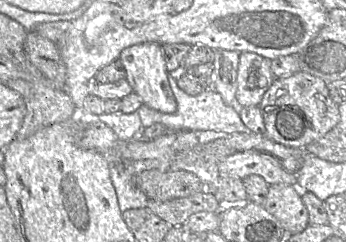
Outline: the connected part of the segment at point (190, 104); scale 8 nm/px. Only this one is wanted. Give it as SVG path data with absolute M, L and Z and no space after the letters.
M169 75L168 81L177 103L174 113L168 114L152 109L145 104L137 110L143 128L160 123L167 131L197 131L214 130L226 133L250 132L242 122L239 115L239 107L232 107L223 101L222 97L212 88L205 88L200 94L191 96L181 90L177 85L174 75Z

